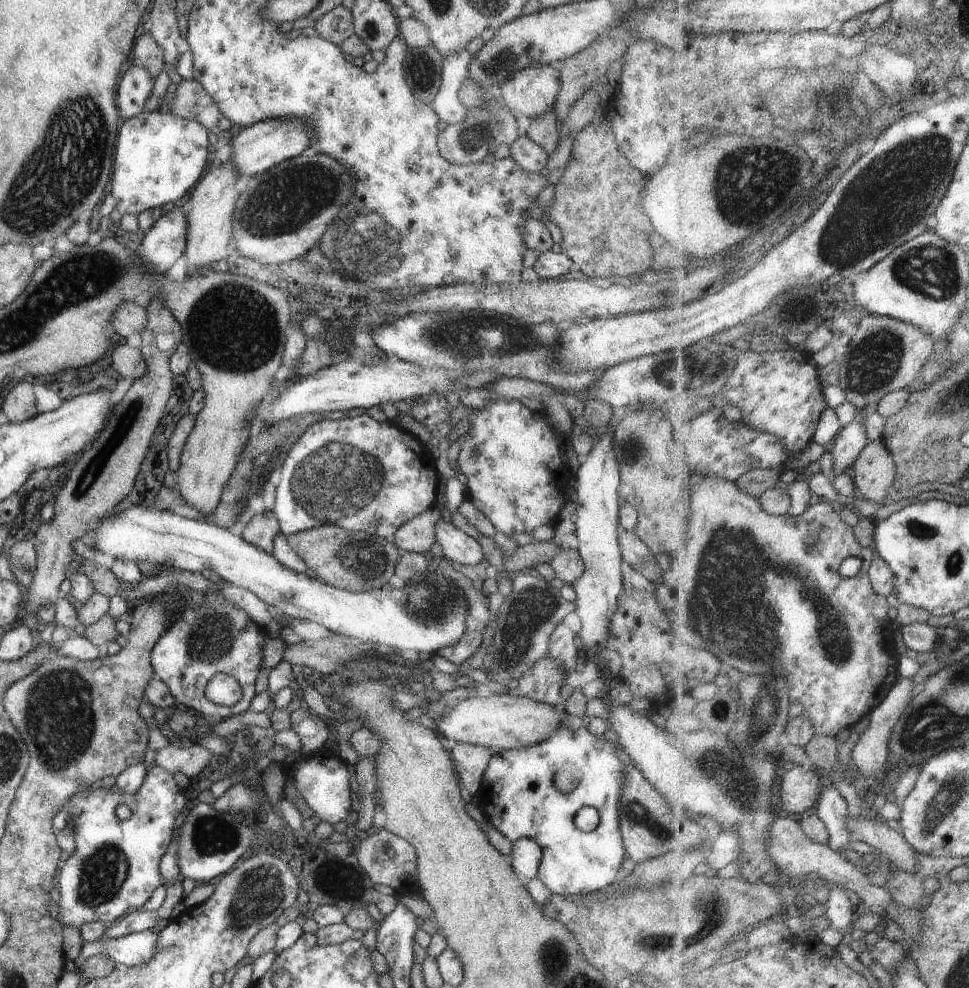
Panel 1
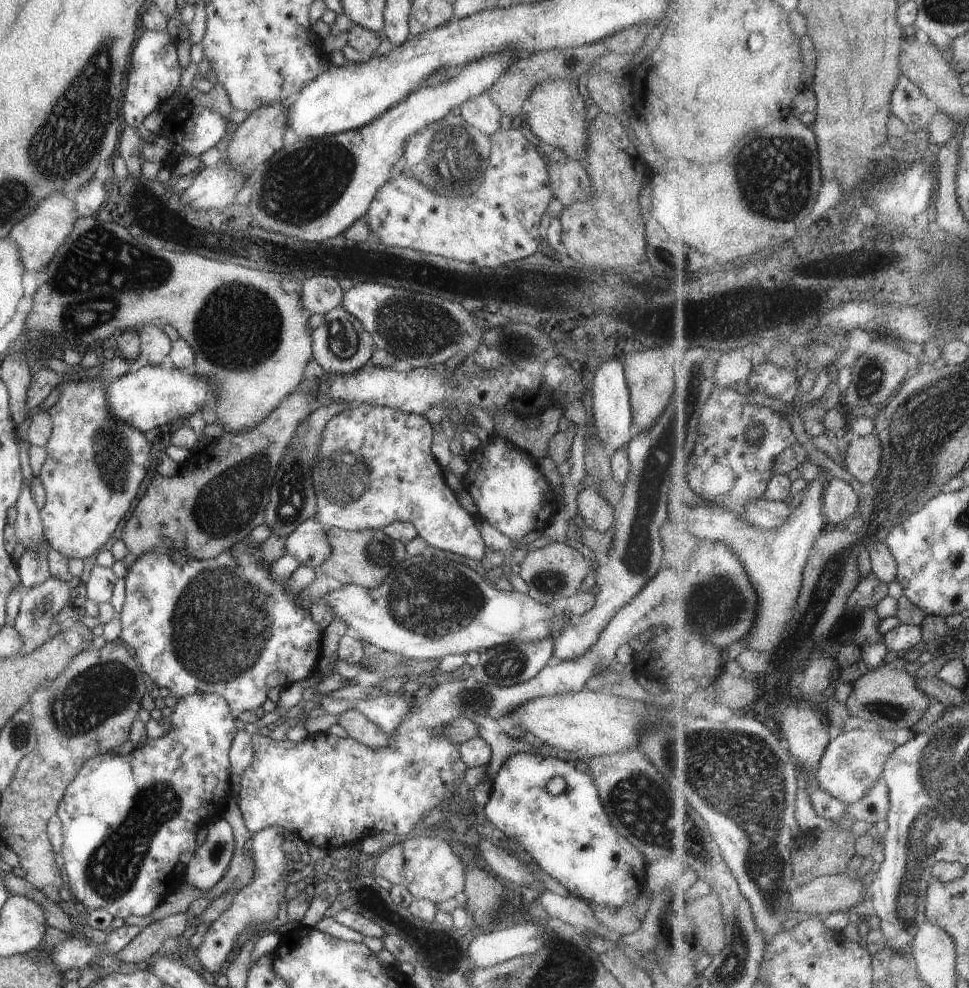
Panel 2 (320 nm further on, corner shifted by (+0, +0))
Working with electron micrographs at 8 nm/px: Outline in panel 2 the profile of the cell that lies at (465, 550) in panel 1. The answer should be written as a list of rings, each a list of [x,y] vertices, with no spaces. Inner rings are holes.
[[[367,403],[351,405],[334,414],[325,423],[318,442],[317,456],[311,466],[316,500],[316,513],[313,517],[322,529],[377,530],[393,521],[407,521],[416,528],[416,534],[426,544],[480,560],[486,551],[484,542],[472,516],[463,510],[455,494],[447,487],[443,478],[444,468],[439,466],[431,453],[429,446],[434,433],[431,426],[424,415]]]

